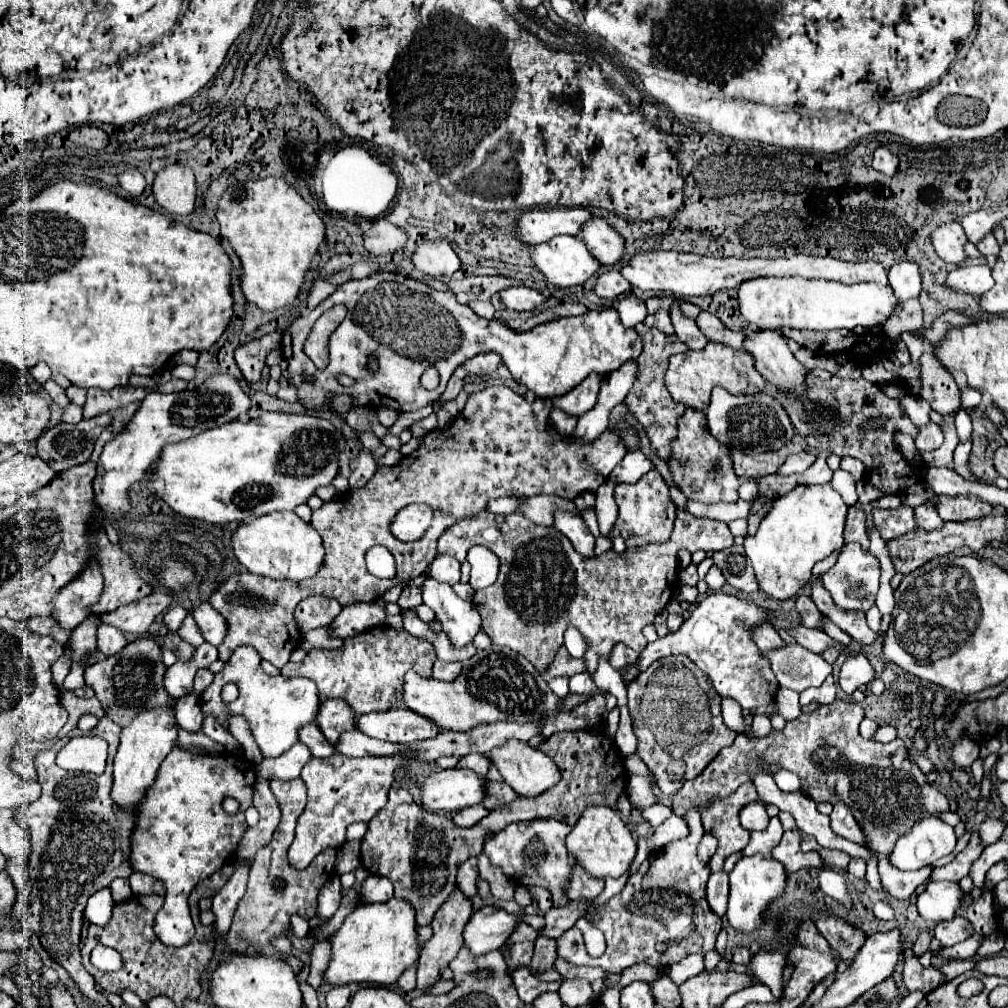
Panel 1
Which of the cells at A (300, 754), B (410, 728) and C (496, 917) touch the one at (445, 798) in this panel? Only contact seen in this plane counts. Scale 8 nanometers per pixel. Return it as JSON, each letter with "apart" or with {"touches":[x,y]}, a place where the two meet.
{"A":"apart","B":"apart","C":"apart"}

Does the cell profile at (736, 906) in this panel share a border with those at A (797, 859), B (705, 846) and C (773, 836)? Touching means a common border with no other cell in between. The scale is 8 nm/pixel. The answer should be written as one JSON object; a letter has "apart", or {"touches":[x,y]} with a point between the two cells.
{"A":{"touches":[780,864]},"B":"apart","C":{"touches":[757,853]}}

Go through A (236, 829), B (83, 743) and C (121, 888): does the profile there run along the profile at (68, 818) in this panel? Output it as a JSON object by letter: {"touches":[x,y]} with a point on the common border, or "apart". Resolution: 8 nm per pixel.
{"A":{"touches":[131,845]},"B":{"touches":[79,770]},"C":{"touches":[115,879]}}

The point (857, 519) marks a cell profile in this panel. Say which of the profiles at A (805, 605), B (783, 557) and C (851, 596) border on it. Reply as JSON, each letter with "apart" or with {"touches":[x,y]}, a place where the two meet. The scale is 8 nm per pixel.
{"A":"apart","B":{"touches":[844,525]},"C":{"touches":[858,544]}}

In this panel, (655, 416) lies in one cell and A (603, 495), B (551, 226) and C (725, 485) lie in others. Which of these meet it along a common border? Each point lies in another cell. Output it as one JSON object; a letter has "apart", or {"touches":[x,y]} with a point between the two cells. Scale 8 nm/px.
{"A":"apart","B":"apart","C":{"touches":[676,433]}}

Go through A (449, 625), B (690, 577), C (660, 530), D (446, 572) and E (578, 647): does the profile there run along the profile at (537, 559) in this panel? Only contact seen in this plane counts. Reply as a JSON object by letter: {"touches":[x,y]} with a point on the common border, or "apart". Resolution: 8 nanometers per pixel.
{"A":{"touches":[479,613]},"B":{"touches":[677,577]},"C":{"touches":[658,543]},"D":{"touches":[450,556]},"E":{"touches":[582,636]}}

